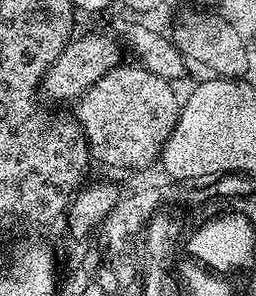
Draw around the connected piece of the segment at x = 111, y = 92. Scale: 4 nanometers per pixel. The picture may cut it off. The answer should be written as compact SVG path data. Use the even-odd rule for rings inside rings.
M132 65L114 67L77 100L77 118L83 127L91 158L107 167L139 171L163 154L165 141L179 120L180 96L175 96L172 80L157 77L149 69Z

